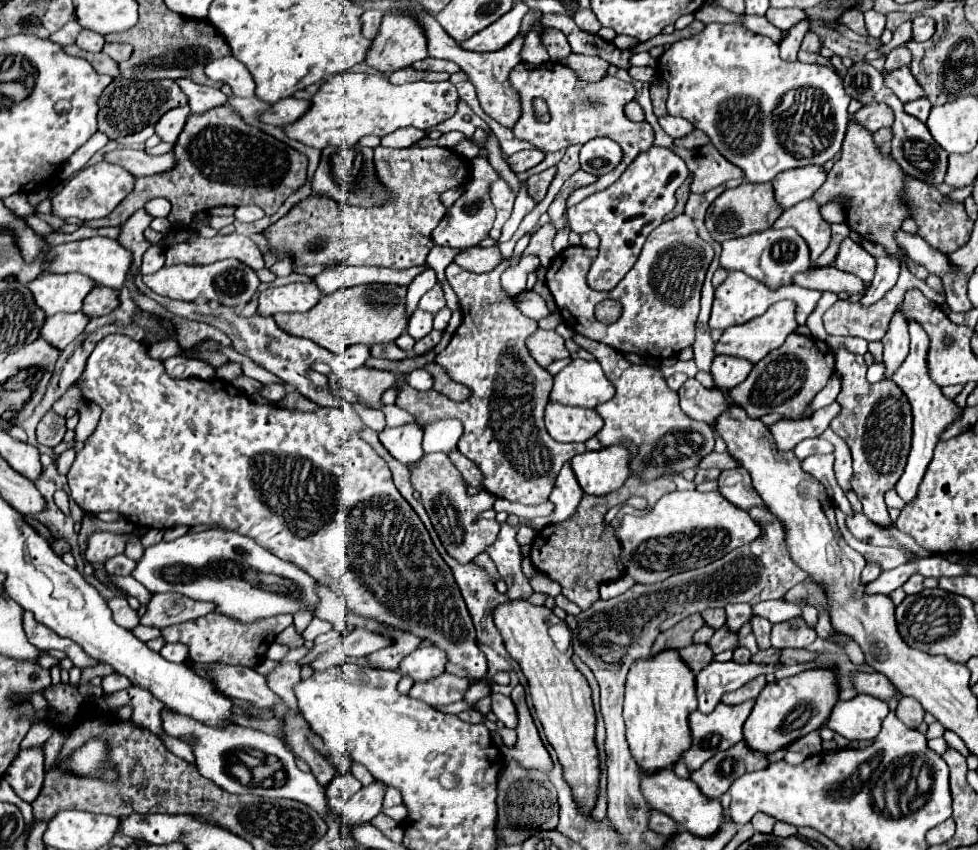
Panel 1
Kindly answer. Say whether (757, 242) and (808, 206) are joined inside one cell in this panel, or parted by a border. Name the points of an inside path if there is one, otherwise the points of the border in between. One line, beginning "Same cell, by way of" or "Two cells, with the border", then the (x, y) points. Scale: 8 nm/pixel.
Two cells, with the border (773, 228), (783, 229), (786, 227), (793, 227), (806, 240), (806, 243), (810, 248), (810, 257), (812, 261)

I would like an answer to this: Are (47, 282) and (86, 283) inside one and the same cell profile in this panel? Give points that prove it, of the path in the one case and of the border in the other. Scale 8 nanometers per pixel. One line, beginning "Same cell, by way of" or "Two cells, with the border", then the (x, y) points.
Same cell, by way of (66, 286)

